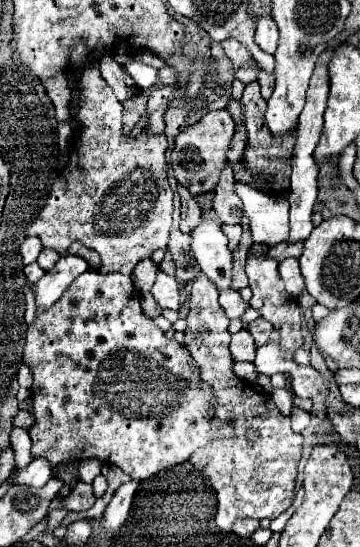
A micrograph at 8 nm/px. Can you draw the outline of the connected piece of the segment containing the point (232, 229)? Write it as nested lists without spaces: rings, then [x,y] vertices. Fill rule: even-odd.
[[[223,224],[223,232],[229,238],[229,248],[233,250],[241,238],[241,226],[239,224]]]

